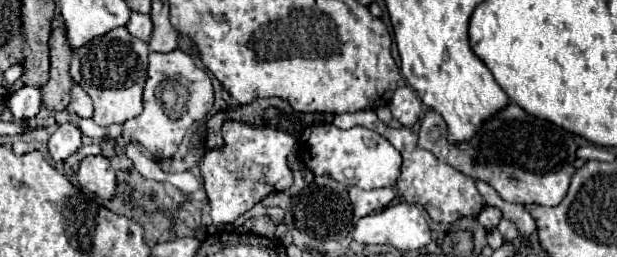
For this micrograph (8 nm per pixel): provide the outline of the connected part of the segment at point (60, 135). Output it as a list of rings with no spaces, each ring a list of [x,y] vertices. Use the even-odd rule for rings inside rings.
[[[57,124],[53,134],[49,136],[49,154],[53,160],[69,158],[81,146],[81,132],[75,124]]]

